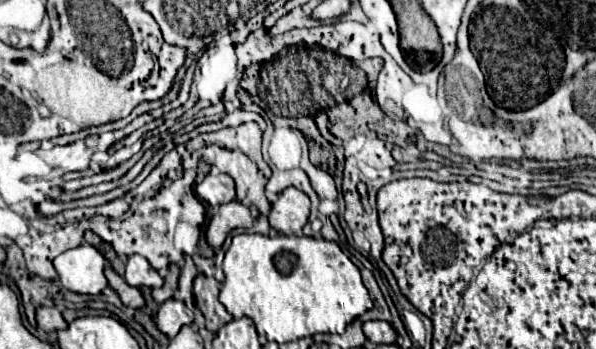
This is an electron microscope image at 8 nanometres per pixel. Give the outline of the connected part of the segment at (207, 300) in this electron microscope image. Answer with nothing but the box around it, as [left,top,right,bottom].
[193,274,233,332]

